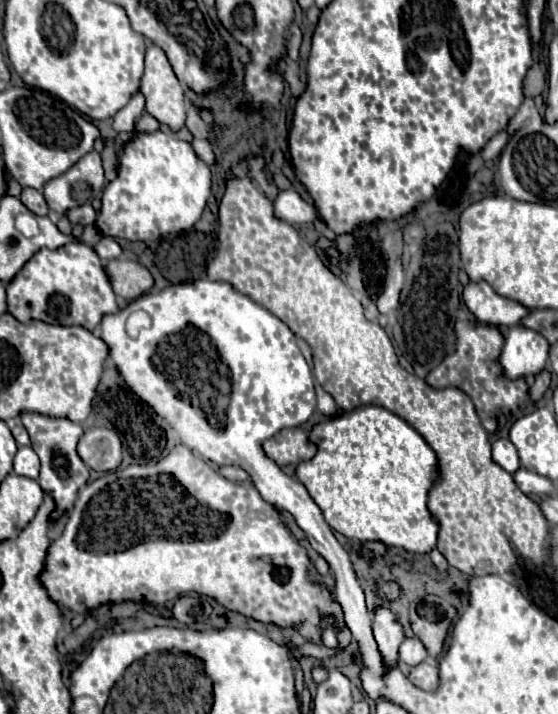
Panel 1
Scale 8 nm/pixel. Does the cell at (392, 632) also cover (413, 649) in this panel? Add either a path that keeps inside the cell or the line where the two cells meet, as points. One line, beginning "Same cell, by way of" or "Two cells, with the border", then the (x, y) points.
Two cells, with the border (399, 664), (398, 649), (401, 645), (401, 642), (403, 642), (403, 640), (406, 638)

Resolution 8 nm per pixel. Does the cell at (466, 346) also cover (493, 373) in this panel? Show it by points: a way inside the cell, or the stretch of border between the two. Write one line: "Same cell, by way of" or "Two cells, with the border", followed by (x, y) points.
Same cell, by way of (462, 340), (477, 341), (481, 355), (493, 369)

